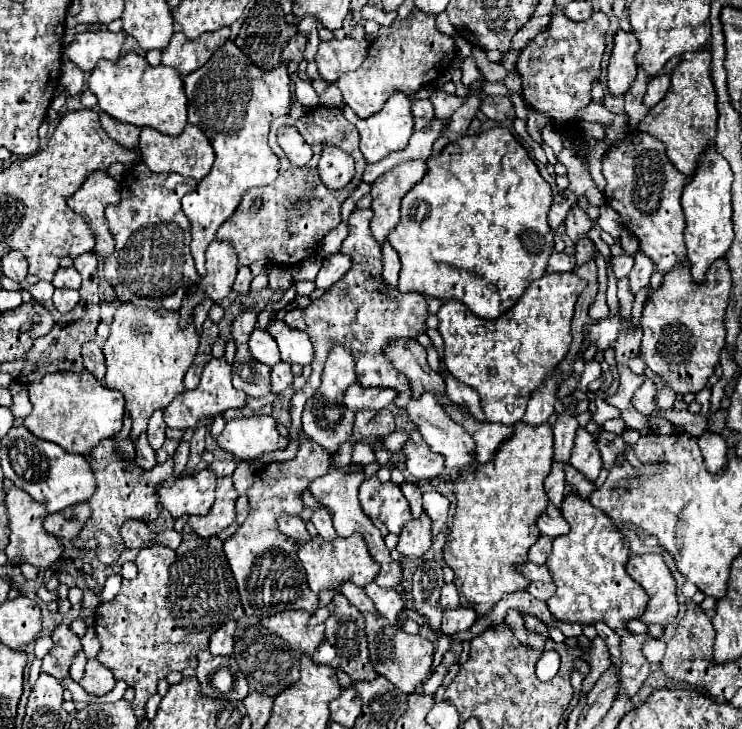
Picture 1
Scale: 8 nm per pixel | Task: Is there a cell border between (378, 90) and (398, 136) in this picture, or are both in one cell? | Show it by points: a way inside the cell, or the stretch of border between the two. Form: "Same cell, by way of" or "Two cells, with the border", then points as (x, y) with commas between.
Two cells, with the border (347, 105), (354, 110), (358, 118), (369, 118), (372, 114), (382, 110), (386, 100), (396, 90), (401, 90), (408, 94), (421, 90)

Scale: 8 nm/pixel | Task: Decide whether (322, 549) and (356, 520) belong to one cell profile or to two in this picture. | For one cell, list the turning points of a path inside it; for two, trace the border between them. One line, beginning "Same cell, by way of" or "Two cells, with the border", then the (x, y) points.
Two cells, with the border (337, 537), (348, 537), (355, 533), (359, 533), (361, 537), (364, 537), (370, 556), (376, 562), (377, 567), (380, 567), (375, 581)

